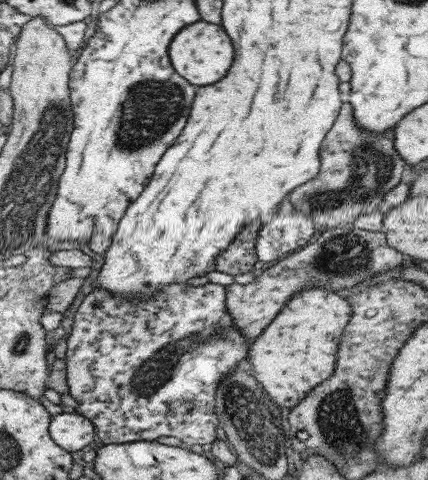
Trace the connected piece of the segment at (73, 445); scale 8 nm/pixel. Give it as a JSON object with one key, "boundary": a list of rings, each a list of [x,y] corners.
{"boundary":[[[77,412],[50,416],[48,434],[53,442],[67,452],[81,452],[96,443],[94,427]]]}

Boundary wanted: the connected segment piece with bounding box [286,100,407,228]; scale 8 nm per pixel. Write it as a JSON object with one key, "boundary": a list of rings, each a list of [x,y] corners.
{"boundary":[[[343,100],[331,130],[319,148],[319,172],[305,184],[299,184],[287,200],[297,211],[307,214],[316,227],[334,228],[352,223],[359,214],[367,215],[376,210],[386,192],[399,184],[399,174],[407,166],[395,152],[393,129],[383,134],[361,130],[351,114],[351,106]]]}

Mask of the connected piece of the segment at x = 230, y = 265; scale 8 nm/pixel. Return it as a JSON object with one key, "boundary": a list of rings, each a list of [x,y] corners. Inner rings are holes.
{"boundary":[[[257,220],[241,228],[239,234],[231,240],[231,244],[215,258],[215,270],[231,276],[253,270],[253,264],[257,262],[255,241],[260,224]]]}

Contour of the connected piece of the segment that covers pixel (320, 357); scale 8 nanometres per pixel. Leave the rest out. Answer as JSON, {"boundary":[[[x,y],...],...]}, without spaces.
{"boundary":[[[305,290],[294,293],[282,307],[275,319],[263,330],[261,336],[254,338],[247,350],[248,358],[244,366],[262,389],[280,406],[291,408],[325,378],[331,376],[337,361],[337,344],[341,332],[346,328],[352,316],[350,305],[333,292],[327,290]]]}

